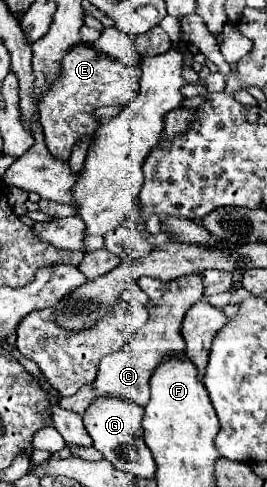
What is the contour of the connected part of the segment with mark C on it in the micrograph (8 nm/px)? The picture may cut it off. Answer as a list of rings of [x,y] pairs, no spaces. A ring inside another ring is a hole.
[[[187,275],[167,283],[167,293],[161,299],[151,301],[151,305],[147,307],[149,309],[147,325],[139,329],[119,351],[105,355],[101,359],[97,379],[93,383],[95,399],[115,395],[131,399],[133,403],[145,407],[149,401],[149,381],[159,363],[163,363],[167,357],[181,355],[185,351],[185,343],[181,337],[181,321],[185,313],[201,299],[201,295],[203,295],[201,275]]]

